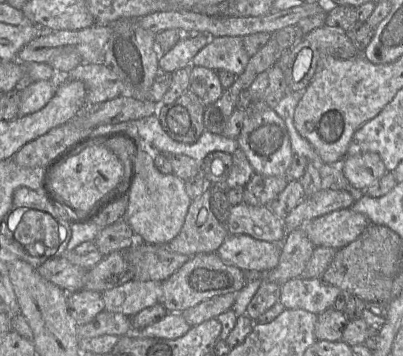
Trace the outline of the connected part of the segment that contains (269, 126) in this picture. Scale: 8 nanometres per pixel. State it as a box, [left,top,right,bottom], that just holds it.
[236,107,294,176]

